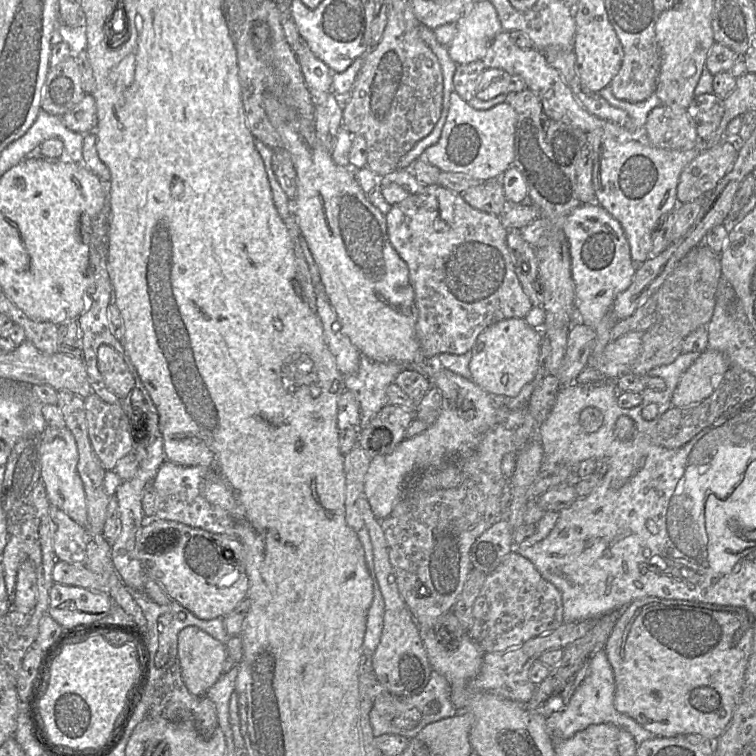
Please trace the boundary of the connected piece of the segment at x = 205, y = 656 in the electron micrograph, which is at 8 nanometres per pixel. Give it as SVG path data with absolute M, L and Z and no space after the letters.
M187 626L178 635L178 664L182 679L194 696L205 696L223 674L224 662L228 656L226 645L196 626Z

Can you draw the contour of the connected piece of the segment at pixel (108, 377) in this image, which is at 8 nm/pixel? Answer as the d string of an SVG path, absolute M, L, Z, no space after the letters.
M109 345L98 349L98 368L108 388L119 398L125 397L135 386L134 378L120 354Z

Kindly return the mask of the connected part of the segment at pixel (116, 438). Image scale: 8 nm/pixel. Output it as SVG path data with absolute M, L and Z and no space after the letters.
M96 394L84 399L88 437L106 471L113 470L124 456L133 453L136 439L121 405L108 404Z

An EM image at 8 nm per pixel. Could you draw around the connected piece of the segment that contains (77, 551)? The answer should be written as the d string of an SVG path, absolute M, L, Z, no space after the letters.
M50 505L49 514L56 525L53 548L56 561L85 564L87 533L63 511Z

